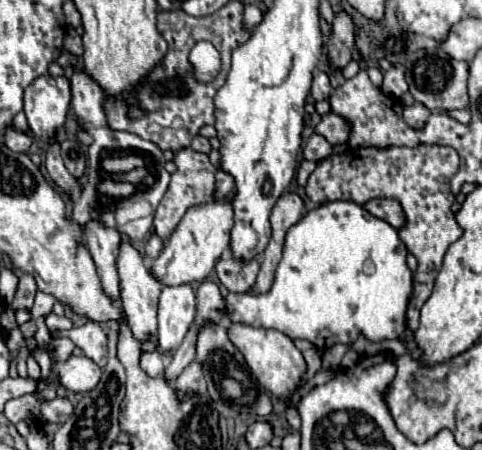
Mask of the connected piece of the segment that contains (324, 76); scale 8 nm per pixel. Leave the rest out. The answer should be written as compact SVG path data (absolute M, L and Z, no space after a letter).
M316 73L314 81L312 81L312 89L310 89L312 97L316 101L324 101L330 97L330 91L332 91L332 85L330 85L328 73Z

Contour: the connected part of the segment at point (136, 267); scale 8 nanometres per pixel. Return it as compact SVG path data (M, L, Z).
M130 241L120 243L116 269L120 277L120 303L122 303L122 309L126 313L132 333L138 339L146 339L150 335L150 339L156 341L156 311L158 311L158 295L160 295L162 283L154 277L154 273L144 263L144 257L132 247Z

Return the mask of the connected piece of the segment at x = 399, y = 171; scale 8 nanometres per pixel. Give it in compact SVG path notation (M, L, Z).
M418 145L418 147L358 147L348 149L342 155L332 153L316 165L316 171L308 177L306 195L322 205L328 201L354 201L358 205L372 197L396 199L402 209L406 223L398 231L400 239L418 259L418 271L414 273L414 291L408 303L406 321L412 331L420 325L420 309L428 301L434 289L436 275L442 267L446 249L462 237L454 213L450 211L454 195L450 191L450 179L458 171L458 153L444 145Z

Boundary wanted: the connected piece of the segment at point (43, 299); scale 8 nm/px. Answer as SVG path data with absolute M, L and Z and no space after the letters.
M36 293L36 301L34 301L34 307L30 309L32 311L32 317L38 319L38 317L44 317L52 311L52 305L54 305L54 297L52 295L46 295L46 293Z

